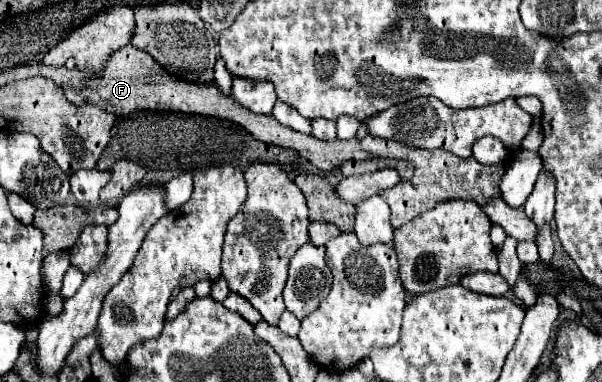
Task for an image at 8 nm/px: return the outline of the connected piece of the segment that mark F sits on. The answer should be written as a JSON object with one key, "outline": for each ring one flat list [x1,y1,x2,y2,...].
{"outline":[[126,45,120,51,114,51,108,57,106,67,100,77,98,75,86,77,86,73,78,71,78,67,74,67,74,71,70,71,66,67,46,67,46,65,40,65,36,69,40,69,40,71,36,71,36,75,44,75,44,77,52,79,58,87,64,89,68,99,72,97,70,101,76,105,80,105,80,103,98,105,98,107,104,107,112,115,128,115,132,111,180,111,180,113,196,113,196,115,210,115,210,117,226,119,226,121,242,125,258,141,294,149,300,157,308,159,320,171,332,171,340,163,350,161,350,159,368,159,370,157,368,153,364,153,360,149,360,143,356,139,348,139,348,141,334,139,328,143,328,141,320,141,312,135,302,135,302,133,296,133,294,129,284,127,272,115,256,115,256,113,248,111,244,105,240,105,234,97,224,95,218,89,216,81,212,81,212,83,196,81,194,83,194,81,176,77,176,75,168,73,156,59,152,59,152,55,148,55,148,51,138,51,134,45]]}

